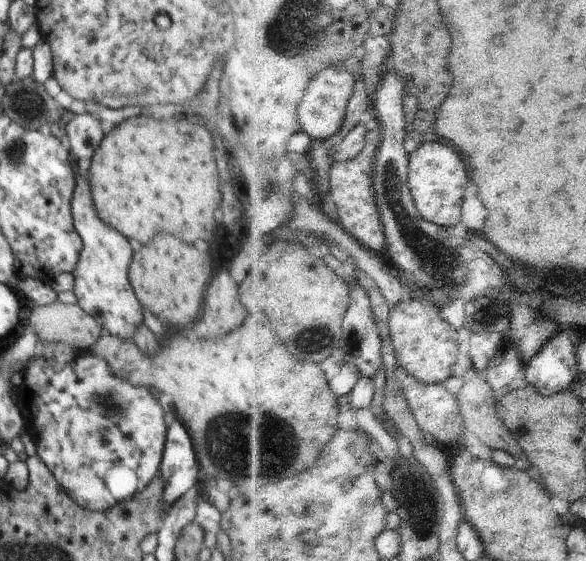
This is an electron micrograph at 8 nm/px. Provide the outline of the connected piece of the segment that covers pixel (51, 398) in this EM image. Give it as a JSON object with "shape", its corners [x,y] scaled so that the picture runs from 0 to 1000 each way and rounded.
{"shape":[[[73,611],[67,627],[61,631],[51,651],[39,660],[36,695],[36,740],[44,750],[48,772],[55,777],[61,793],[61,804],[67,816],[78,827],[78,832],[89,841],[92,854],[106,866],[106,872],[133,898],[138,906],[152,907],[159,913],[183,913],[201,897],[225,889],[232,879],[239,879],[249,872],[249,866],[273,838],[273,824],[280,807],[283,790],[285,759],[290,742],[280,736],[280,729],[273,724],[270,711],[259,704],[254,688],[230,688],[218,683],[215,676],[198,672],[183,643],[157,633],[154,626],[138,627],[126,622],[123,615],[113,611]]]}

